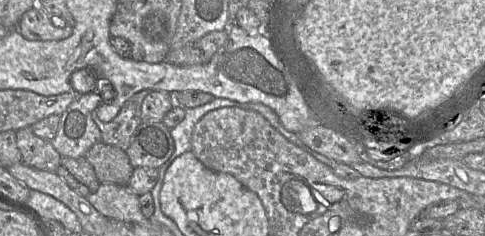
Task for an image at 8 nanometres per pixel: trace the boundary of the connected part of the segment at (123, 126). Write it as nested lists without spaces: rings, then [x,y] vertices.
[[[142,90],[134,94],[110,122],[101,121],[97,109],[92,112],[92,118],[101,131],[104,143],[127,151],[138,126],[143,121],[141,116],[142,103],[150,92],[151,90]]]

